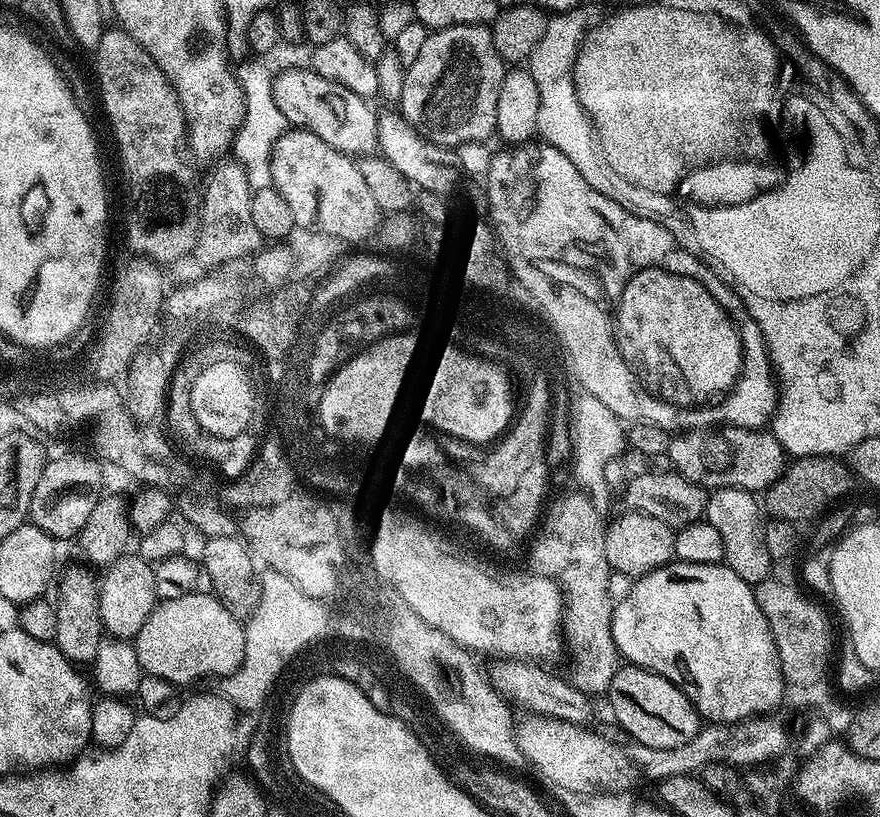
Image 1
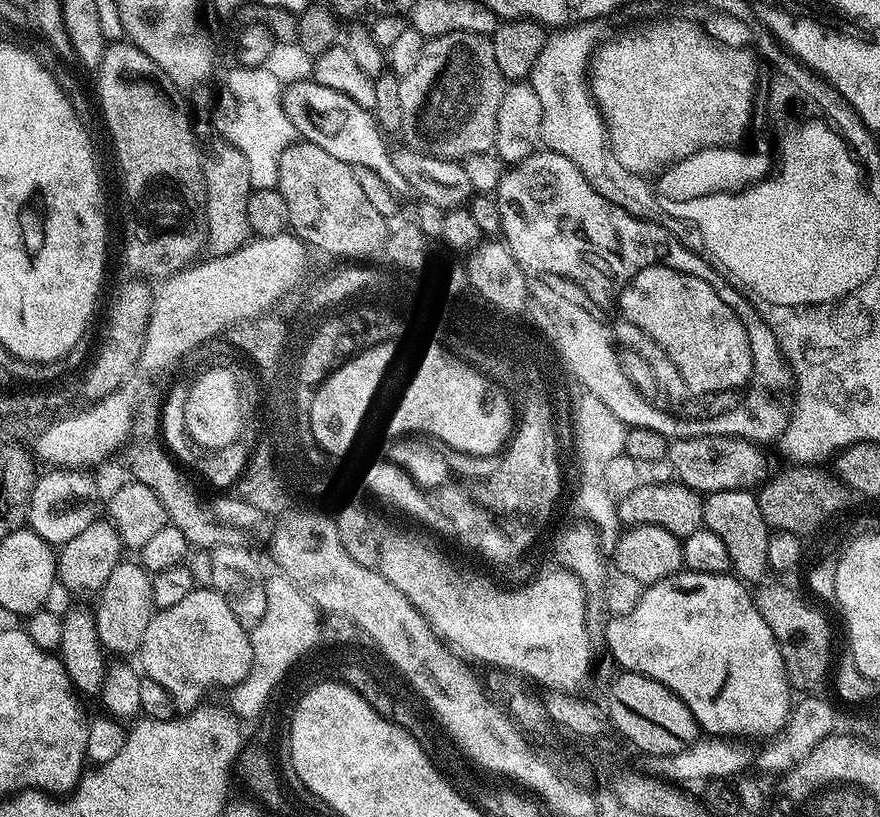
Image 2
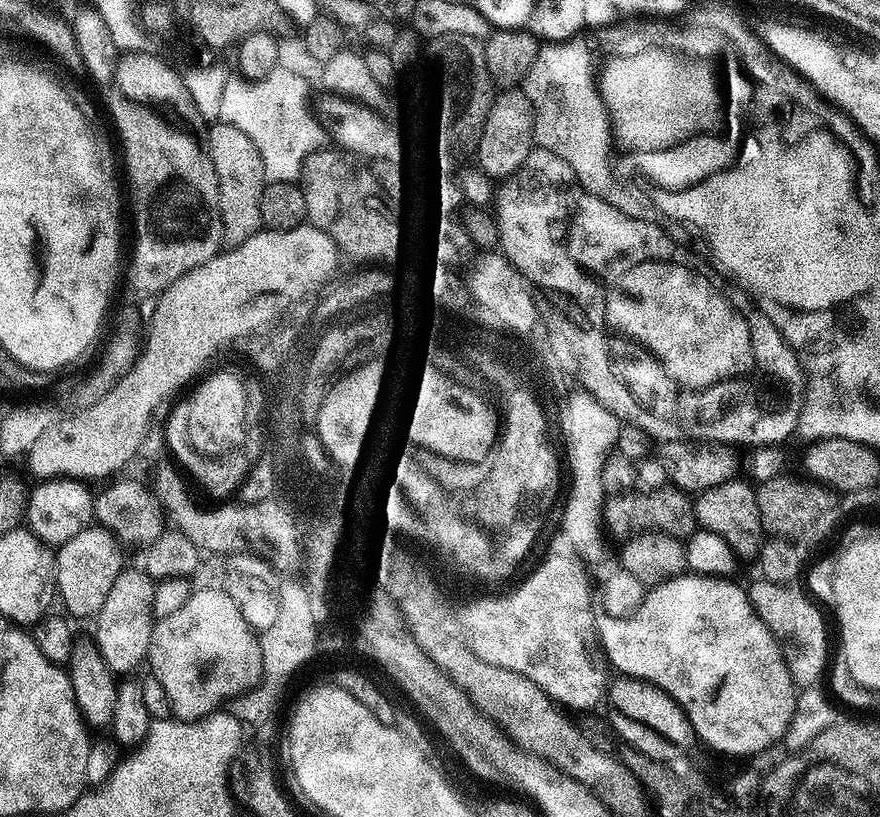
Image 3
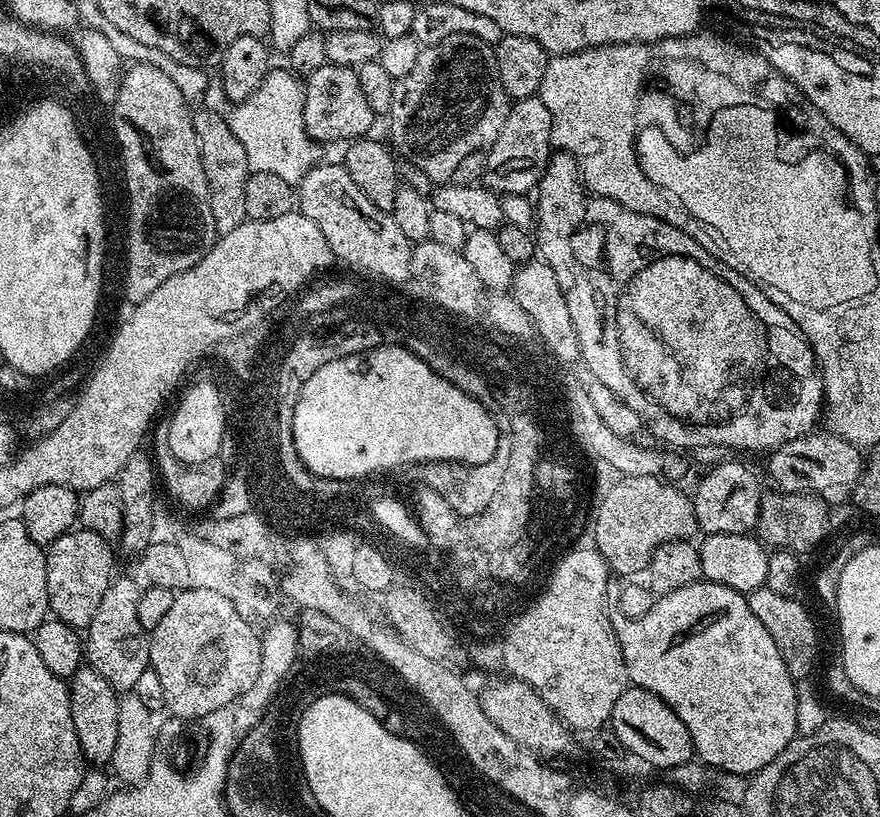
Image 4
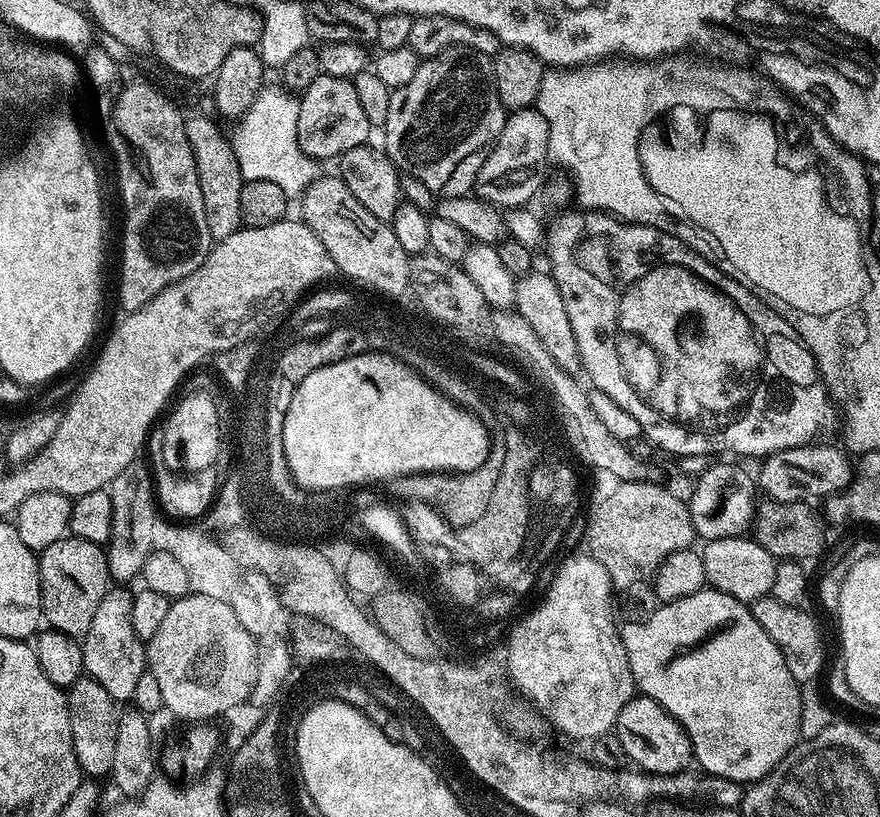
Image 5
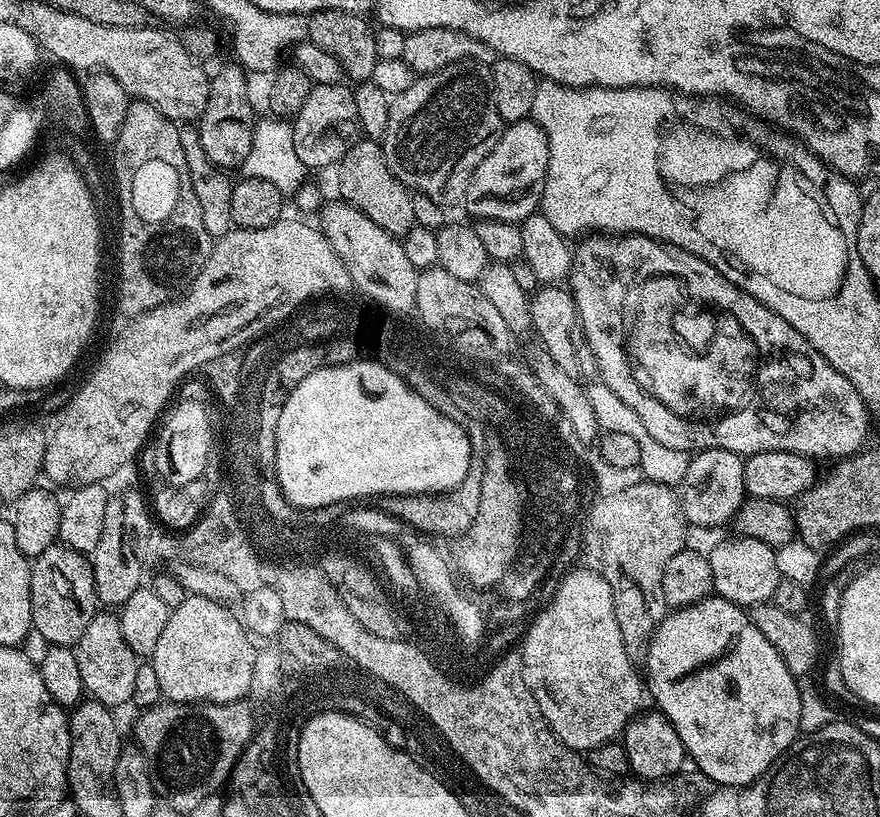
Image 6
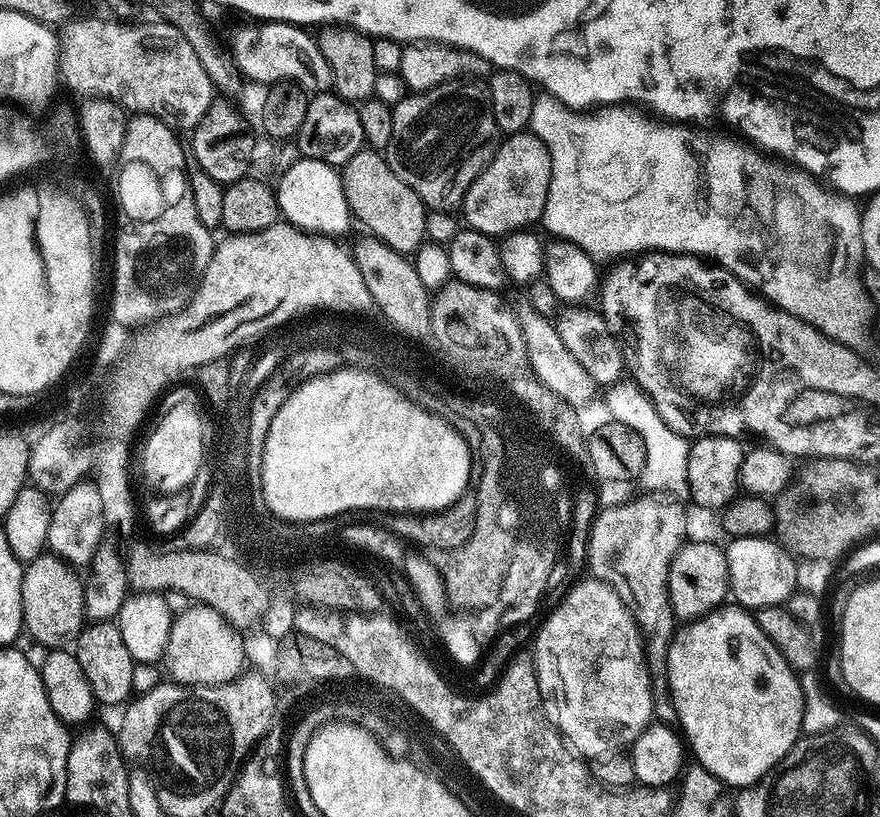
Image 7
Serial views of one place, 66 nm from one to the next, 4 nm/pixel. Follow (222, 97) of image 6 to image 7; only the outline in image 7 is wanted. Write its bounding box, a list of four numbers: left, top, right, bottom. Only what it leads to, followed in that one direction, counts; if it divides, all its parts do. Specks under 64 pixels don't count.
[190,99,258,186]

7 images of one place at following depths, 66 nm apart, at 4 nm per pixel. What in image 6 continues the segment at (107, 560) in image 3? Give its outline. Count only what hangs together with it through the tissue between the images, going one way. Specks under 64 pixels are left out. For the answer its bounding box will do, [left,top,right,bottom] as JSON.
[30,542,98,646]

